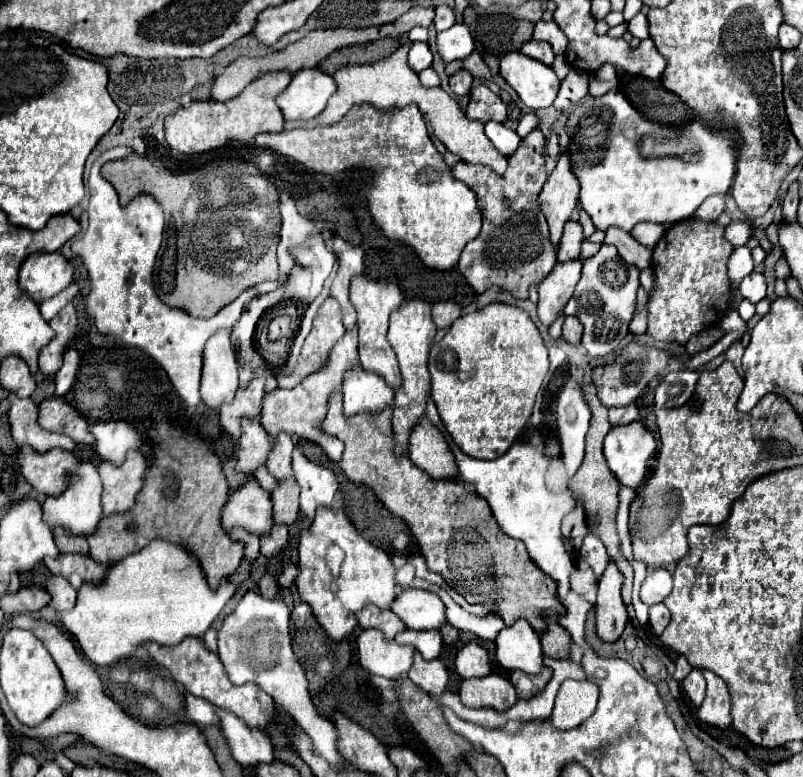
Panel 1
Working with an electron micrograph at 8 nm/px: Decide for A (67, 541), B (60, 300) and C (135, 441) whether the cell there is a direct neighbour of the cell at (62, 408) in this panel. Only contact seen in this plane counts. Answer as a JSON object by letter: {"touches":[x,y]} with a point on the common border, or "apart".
{"A":"apart","B":"apart","C":{"touches":[91,434]}}

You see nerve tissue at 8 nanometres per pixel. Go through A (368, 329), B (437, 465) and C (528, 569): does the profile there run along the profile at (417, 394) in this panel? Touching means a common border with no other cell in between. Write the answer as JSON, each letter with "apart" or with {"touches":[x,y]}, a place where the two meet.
{"A":{"touches":[392,348]},"B":{"touches":[413,430]},"C":{"touches":[392,430]}}

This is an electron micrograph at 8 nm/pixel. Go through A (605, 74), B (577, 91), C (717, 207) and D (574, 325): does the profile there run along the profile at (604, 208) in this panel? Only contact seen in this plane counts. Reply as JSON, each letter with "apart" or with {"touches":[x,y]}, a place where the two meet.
{"A":{"touches":[605,93]},"B":{"touches":[576,104]},"C":{"touches":[704,200]},"D":"apart"}

